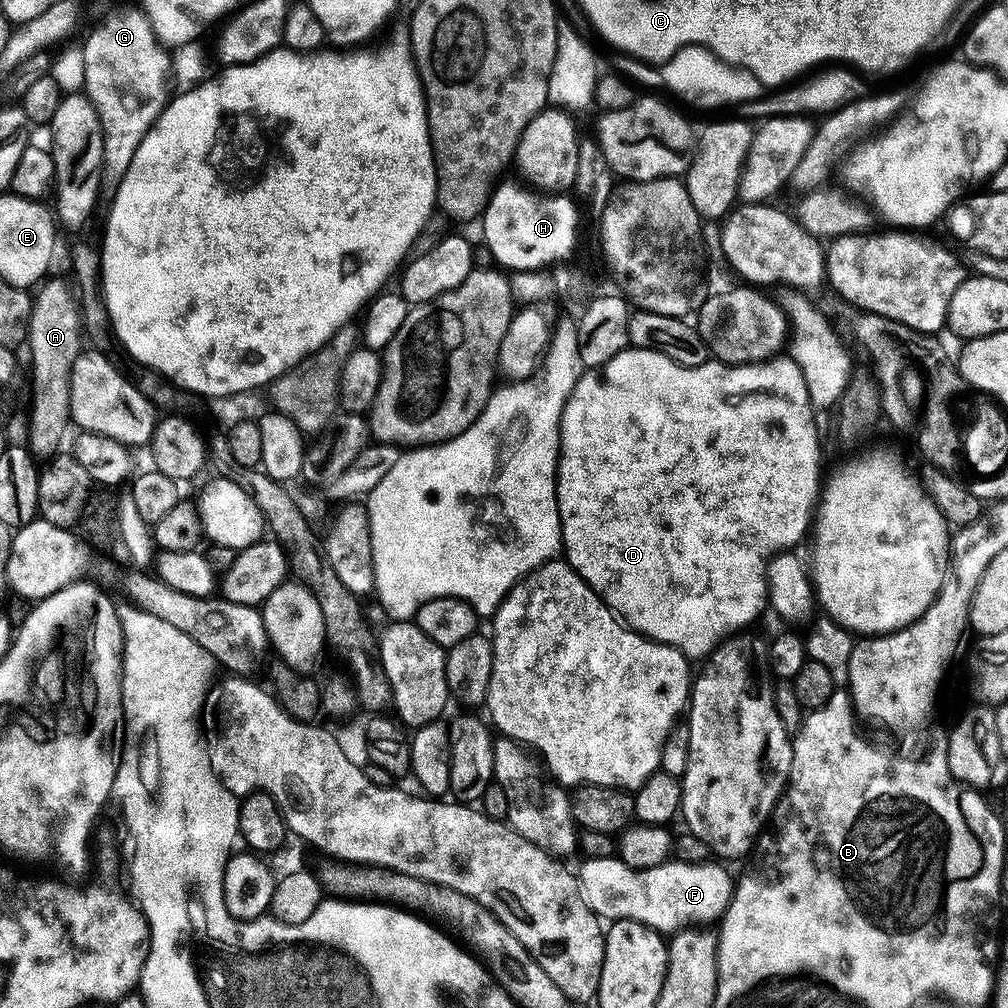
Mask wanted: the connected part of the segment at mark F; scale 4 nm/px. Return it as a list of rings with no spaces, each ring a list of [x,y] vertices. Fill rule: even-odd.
[[[596,856],[588,860],[578,871],[578,883],[580,896],[586,902],[591,912],[603,918],[605,921],[613,920],[637,920],[648,928],[655,928],[661,934],[672,934],[677,930],[695,922],[712,922],[723,917],[732,900],[734,876],[731,876],[725,865],[705,862],[702,864],[690,864],[687,862],[667,862],[653,868],[632,868],[623,860],[612,856]]]

